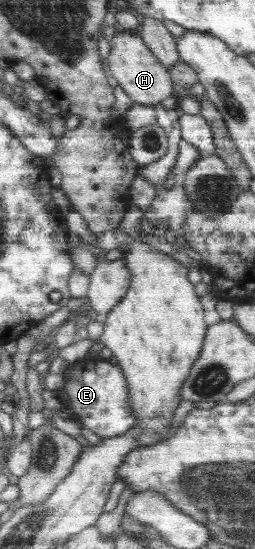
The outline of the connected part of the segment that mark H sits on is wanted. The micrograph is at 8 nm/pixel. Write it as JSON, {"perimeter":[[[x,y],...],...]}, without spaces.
{"perimeter":[[[136,31],[111,32],[109,72],[116,78],[124,93],[138,105],[154,106],[161,104],[168,96],[172,96],[173,80],[170,80],[167,68],[157,58],[157,55],[146,46],[144,39]]]}

